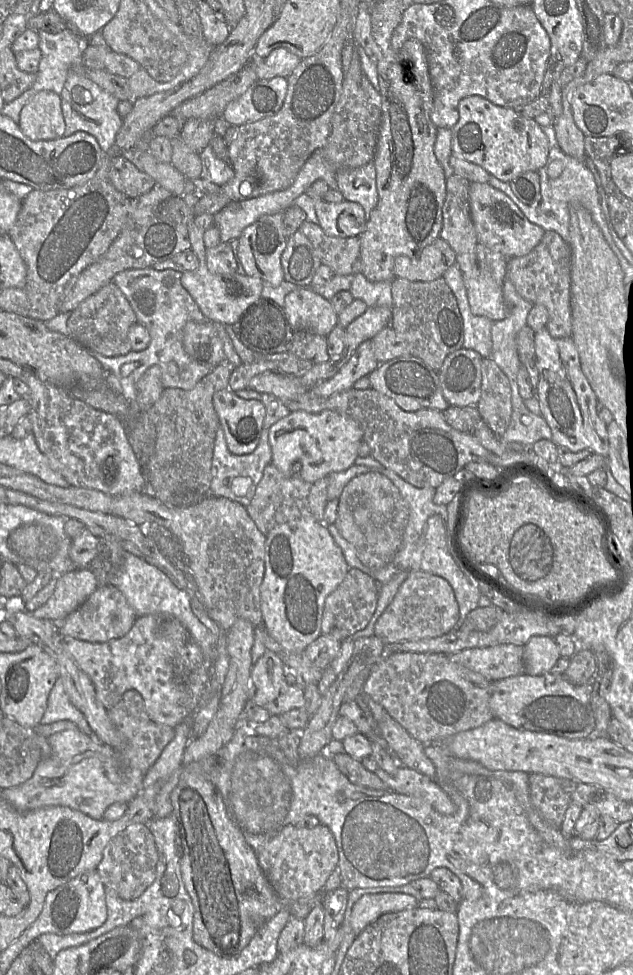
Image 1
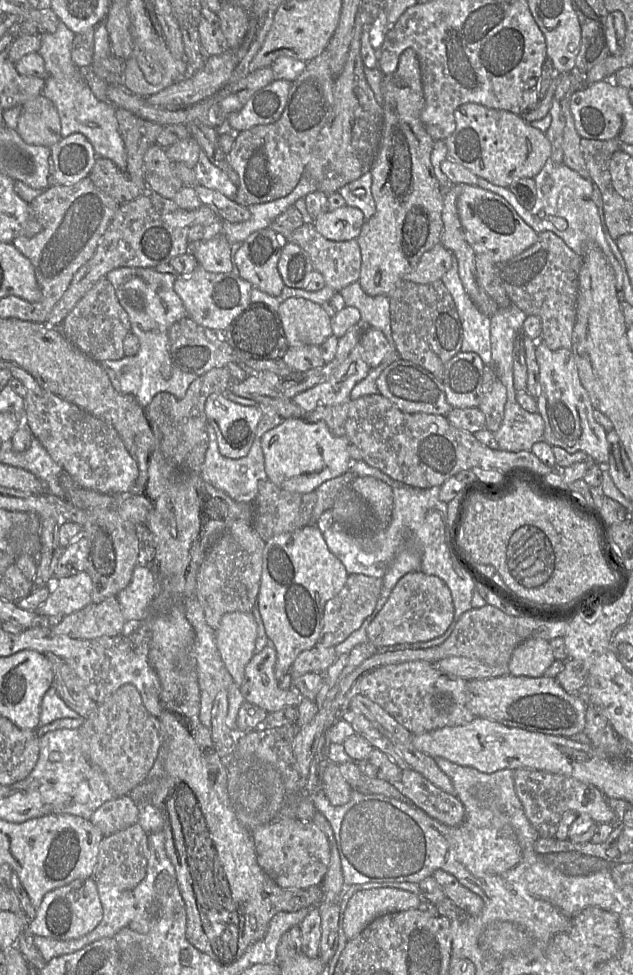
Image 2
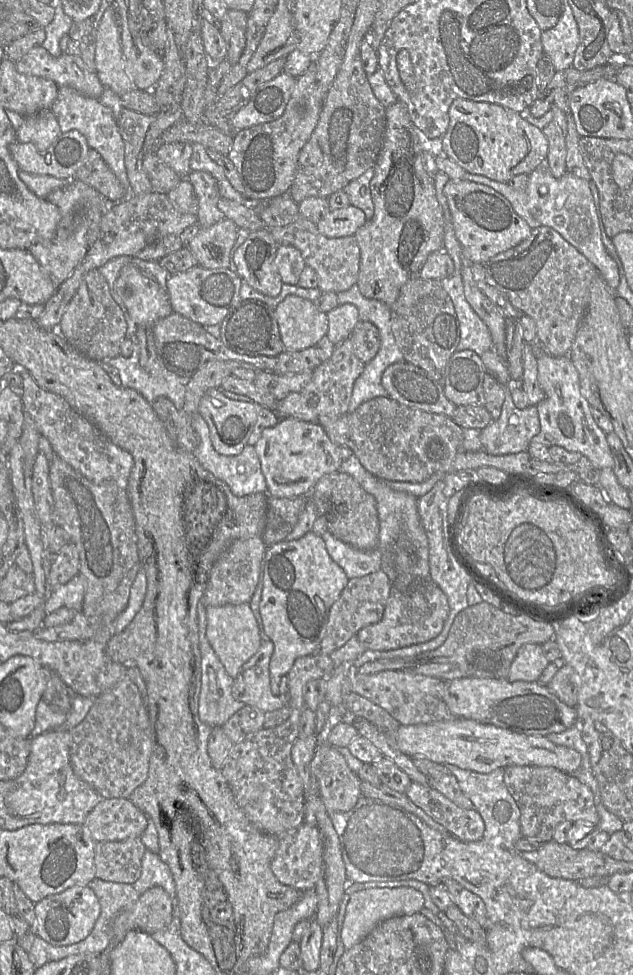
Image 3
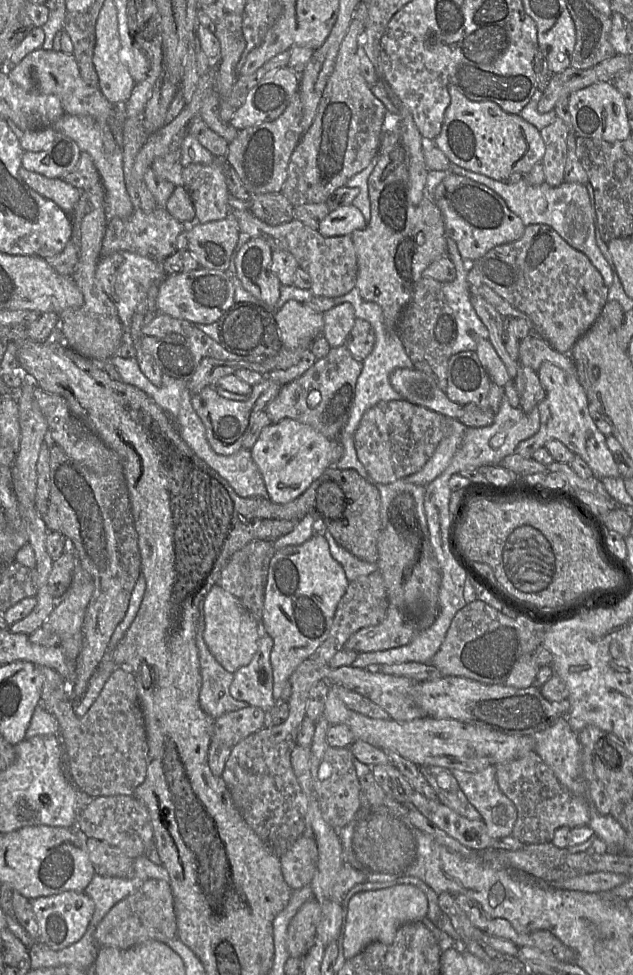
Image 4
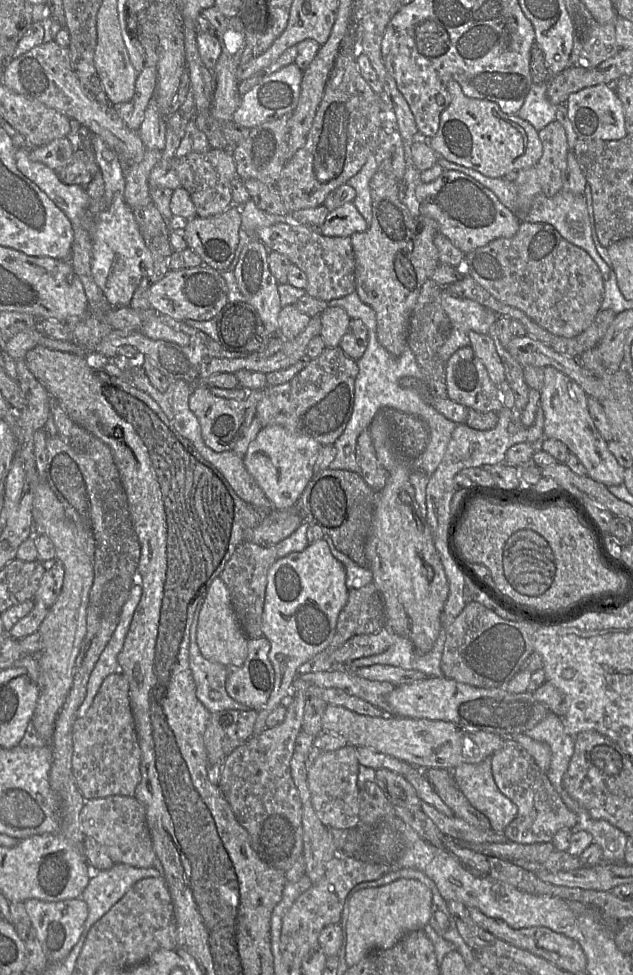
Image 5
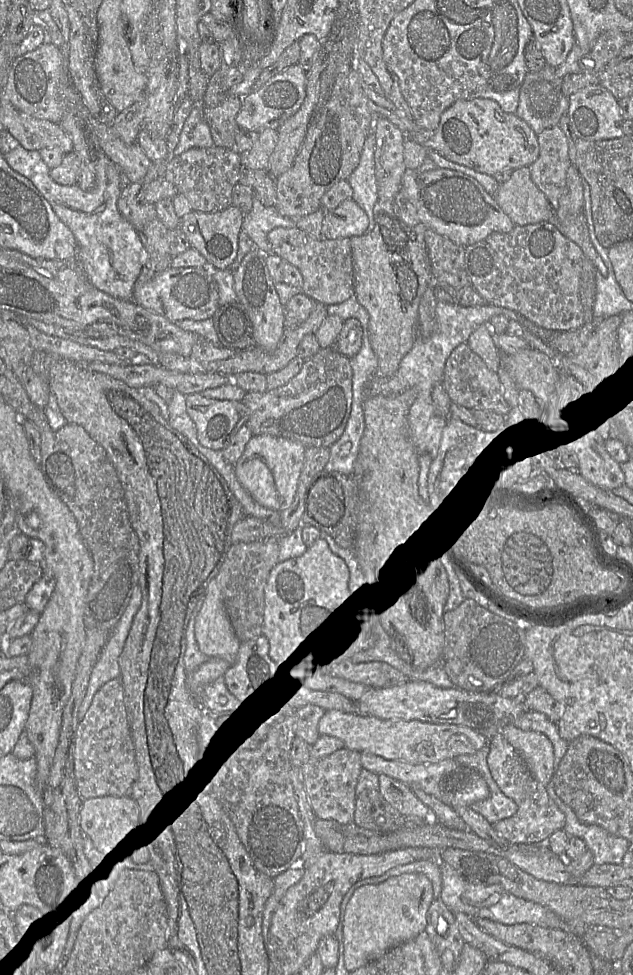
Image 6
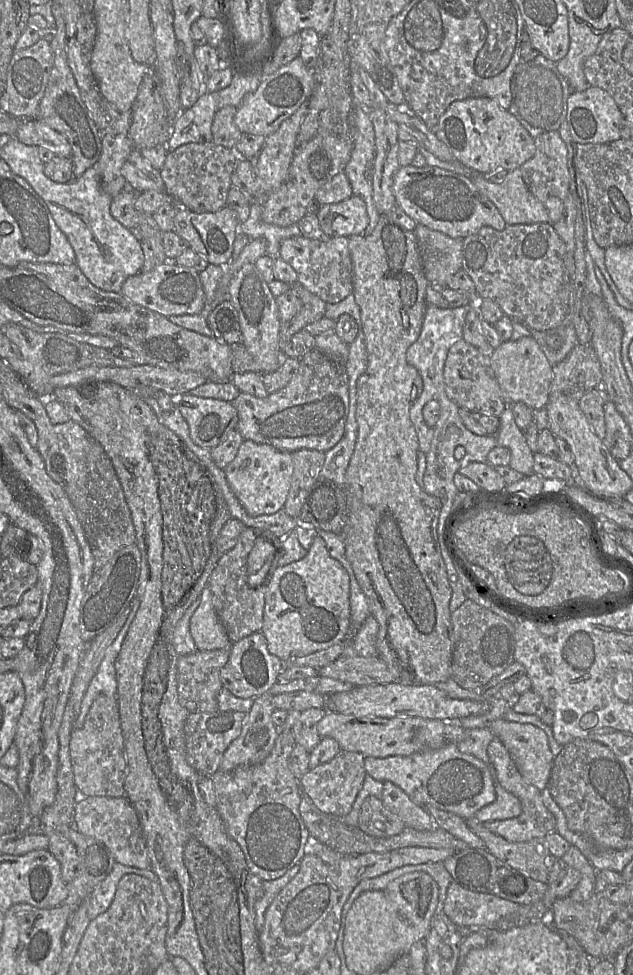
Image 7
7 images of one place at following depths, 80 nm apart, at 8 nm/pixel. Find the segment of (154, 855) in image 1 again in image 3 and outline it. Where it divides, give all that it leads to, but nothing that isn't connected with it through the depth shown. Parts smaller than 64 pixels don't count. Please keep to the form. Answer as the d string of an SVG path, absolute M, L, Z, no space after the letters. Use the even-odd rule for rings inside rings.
M141 837L97 841L94 851L95 878L118 883L135 882L141 876L145 851Z

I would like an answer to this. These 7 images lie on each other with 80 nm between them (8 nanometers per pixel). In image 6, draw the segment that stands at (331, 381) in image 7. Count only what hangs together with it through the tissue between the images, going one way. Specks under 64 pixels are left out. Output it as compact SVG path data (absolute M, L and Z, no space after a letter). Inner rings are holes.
M320 348L320 350L310 358L306 359L301 370L285 385L267 390L265 392L247 392L241 402L247 407L249 411L249 418L245 425L247 425L252 434L256 435L271 435L275 437L286 438L292 441L301 443L306 448L309 447L330 447L332 446L344 433L346 428L351 406L352 406L352 368L350 364L350 358L341 354L336 348Z

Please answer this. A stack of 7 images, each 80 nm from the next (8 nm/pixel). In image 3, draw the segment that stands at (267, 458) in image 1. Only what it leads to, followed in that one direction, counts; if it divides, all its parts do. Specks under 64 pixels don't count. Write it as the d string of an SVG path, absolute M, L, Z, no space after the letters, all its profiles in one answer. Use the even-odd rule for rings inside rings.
M199 413L192 416L191 424L199 439L198 446L193 454L204 469L225 482L236 496L266 493L266 481L261 470L260 460L253 445L246 445L238 455L226 456L219 454L213 448L208 425Z

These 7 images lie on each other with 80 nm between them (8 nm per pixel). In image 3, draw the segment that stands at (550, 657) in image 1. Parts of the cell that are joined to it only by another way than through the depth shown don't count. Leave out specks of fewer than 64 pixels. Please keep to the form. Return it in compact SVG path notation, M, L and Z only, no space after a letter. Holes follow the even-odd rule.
M525 644L519 648L512 661L507 680L537 681L549 663L543 654L541 644Z

